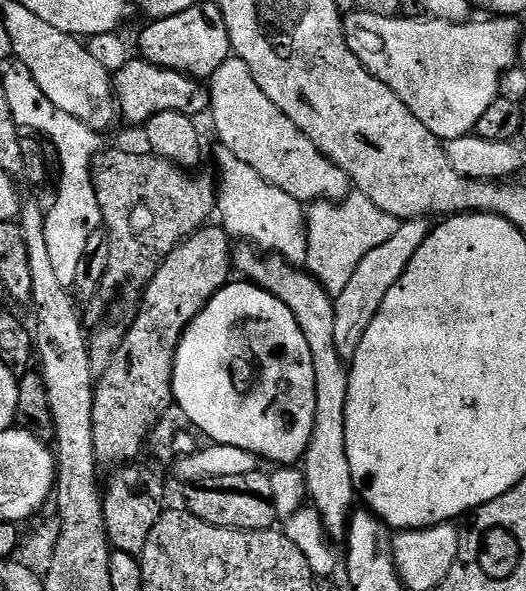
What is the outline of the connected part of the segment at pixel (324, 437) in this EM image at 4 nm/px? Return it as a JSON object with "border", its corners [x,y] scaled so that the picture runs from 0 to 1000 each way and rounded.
{"border":[[[456,413],[443,421],[441,447],[447,462],[458,472],[483,484],[511,491],[551,528],[578,563],[584,604],[597,616],[601,645],[601,709],[597,731],[586,753],[586,763],[574,777],[578,810],[586,821],[586,843],[591,854],[610,873],[610,883],[625,912],[660,912],[662,885],[681,849],[673,826],[673,805],[665,799],[662,770],[662,739],[658,738],[658,697],[662,695],[662,635],[658,607],[643,602],[643,587],[635,579],[635,528],[639,513],[603,470],[595,470],[584,455],[546,443],[529,430],[496,426],[477,413]]]}

